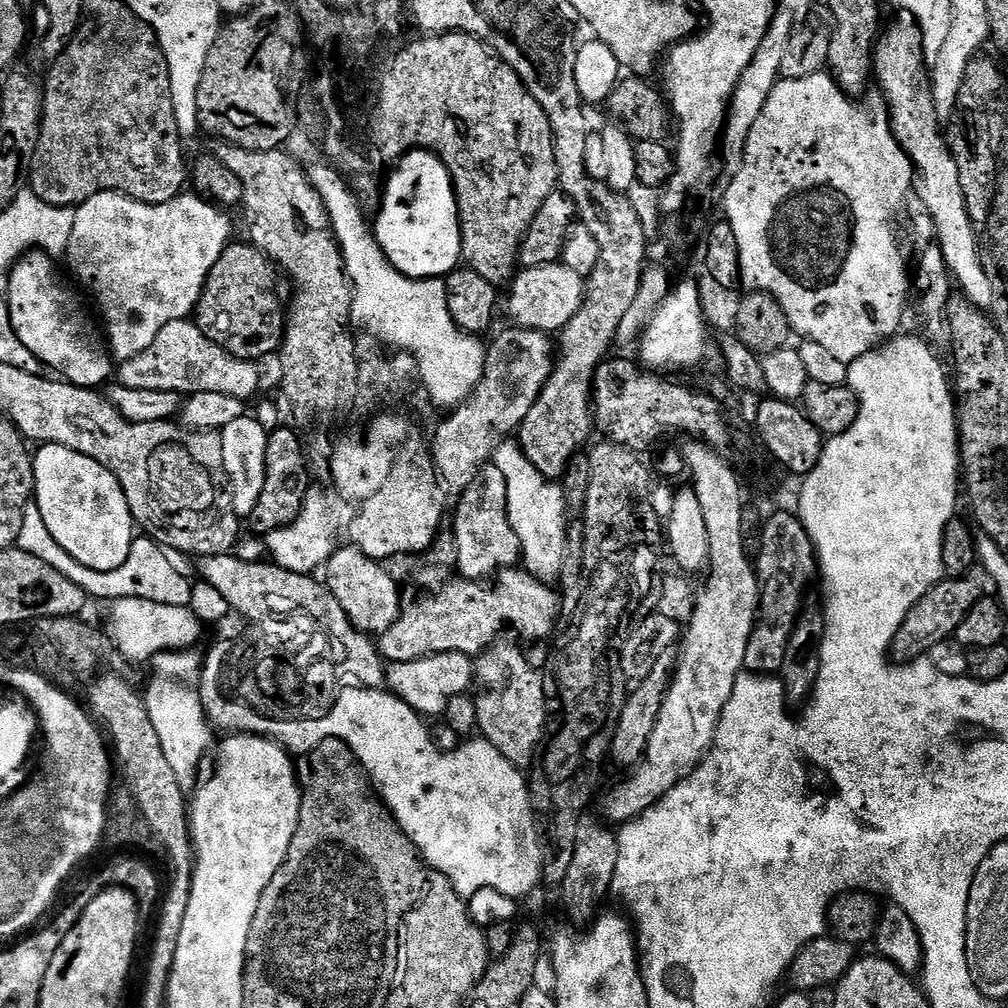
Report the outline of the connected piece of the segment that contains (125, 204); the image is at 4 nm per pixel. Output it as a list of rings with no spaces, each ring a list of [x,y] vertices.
[[[99,192],[94,194],[94,198],[90,198],[86,203],[76,208],[74,230],[70,234],[66,261],[68,260],[69,270],[80,279],[81,286],[89,288],[96,295],[96,304],[100,307],[100,312],[104,315],[105,322],[108,323],[106,344],[117,361],[123,362],[142,354],[142,350],[146,350],[146,346],[150,346],[150,342],[154,342],[154,338],[158,338],[162,326],[166,326],[175,320],[187,320],[195,313],[196,304],[200,301],[200,295],[204,289],[204,284],[208,280],[210,270],[214,270],[214,262],[218,262],[218,258],[230,243],[228,235],[231,234],[232,228],[228,225],[227,218],[220,213],[223,211],[215,203],[209,202],[199,195],[188,195],[181,194],[176,199],[165,204],[144,204],[141,200],[132,199],[131,196],[123,196],[121,192]]]

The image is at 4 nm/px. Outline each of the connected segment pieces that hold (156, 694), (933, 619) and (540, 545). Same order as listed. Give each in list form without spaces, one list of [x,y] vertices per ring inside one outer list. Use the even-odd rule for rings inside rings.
[[[181,650],[178,652],[159,652],[148,661],[152,667],[152,682],[148,686],[148,692],[143,693],[144,705],[150,714],[150,722],[154,722],[154,731],[162,742],[162,754],[166,754],[171,768],[174,770],[174,778],[185,790],[192,790],[197,787],[198,775],[196,771],[200,768],[200,763],[204,760],[204,755],[213,747],[212,732],[214,728],[209,723],[209,718],[204,713],[204,704],[200,700],[197,682],[200,679],[200,673],[203,671],[203,653],[194,650]]]
[[[967,574],[955,578],[945,578],[941,580],[940,583],[935,584],[934,587],[914,605],[908,619],[902,622],[898,634],[892,640],[890,652],[897,661],[911,662],[927,657],[934,646],[951,641],[953,637],[955,637],[958,626],[962,626],[962,622],[970,614],[970,610],[974,610],[974,606],[982,599],[980,580],[974,575],[975,574]]]
[[[501,443],[494,453],[494,463],[506,478],[508,517],[514,534],[518,534],[520,539],[523,567],[537,580],[555,581],[566,563],[568,546],[569,516],[565,489],[555,479],[546,477],[537,470],[528,461],[528,456],[521,450],[519,443]]]

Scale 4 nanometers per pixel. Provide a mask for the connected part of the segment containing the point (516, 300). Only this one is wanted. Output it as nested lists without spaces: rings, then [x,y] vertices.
[[[563,262],[523,269],[511,281],[508,312],[521,328],[545,334],[559,333],[578,314],[584,301],[585,283],[585,277],[574,274],[574,270],[567,268]]]

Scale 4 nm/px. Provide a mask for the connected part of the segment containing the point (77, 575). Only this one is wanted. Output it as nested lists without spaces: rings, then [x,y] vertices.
[[[33,500],[26,506],[17,547],[28,552],[28,554],[37,556],[37,558],[58,570],[68,580],[82,587],[93,599],[106,598],[105,600],[111,602],[118,598],[144,598],[146,601],[159,602],[163,605],[178,606],[179,608],[189,607],[192,603],[193,585],[191,581],[181,576],[167,561],[162,546],[157,541],[148,536],[141,537],[138,536],[133,539],[130,554],[122,566],[106,572],[91,570],[88,566],[83,566],[76,558],[71,558],[62,546],[58,546],[58,542],[54,541],[54,536],[50,534],[46,522],[42,519],[42,512]]]

